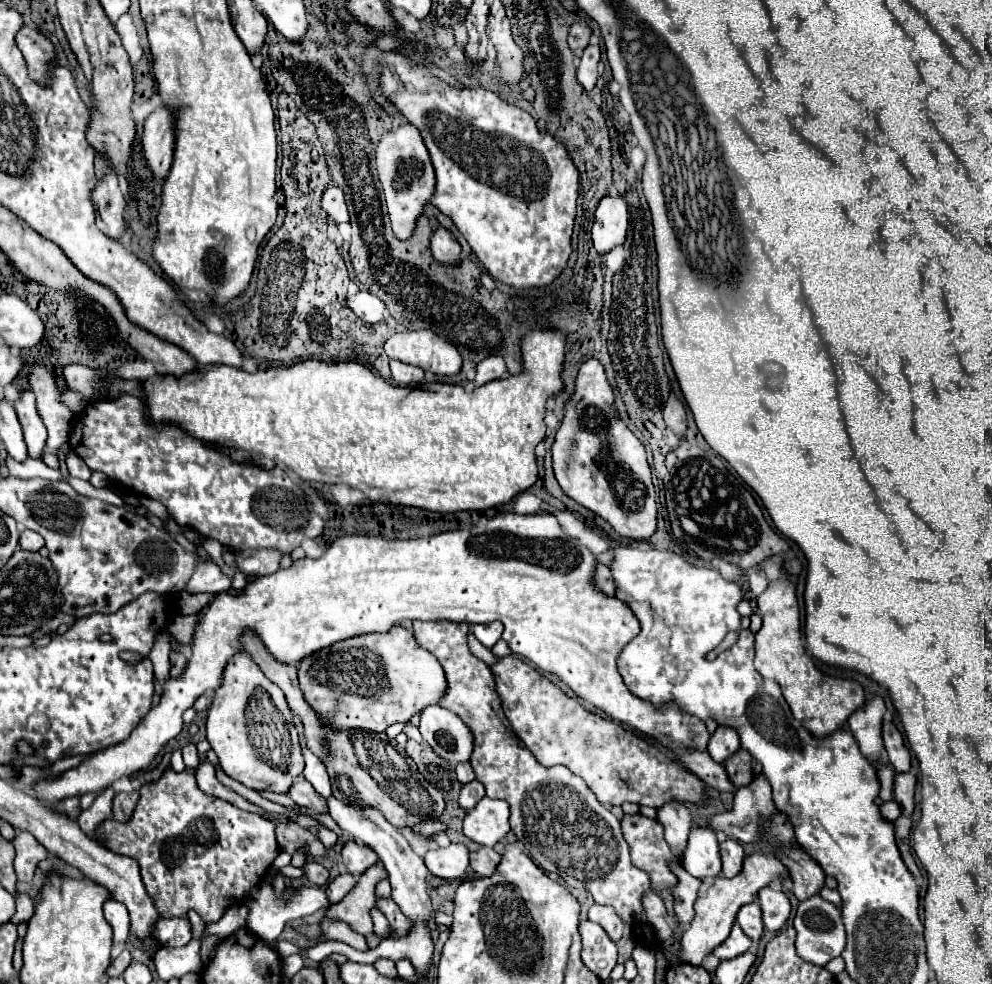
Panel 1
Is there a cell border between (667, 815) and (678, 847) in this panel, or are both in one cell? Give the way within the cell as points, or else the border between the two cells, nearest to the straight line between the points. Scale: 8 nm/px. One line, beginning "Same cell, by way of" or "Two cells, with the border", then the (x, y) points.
Same cell, by way of (680, 833)

